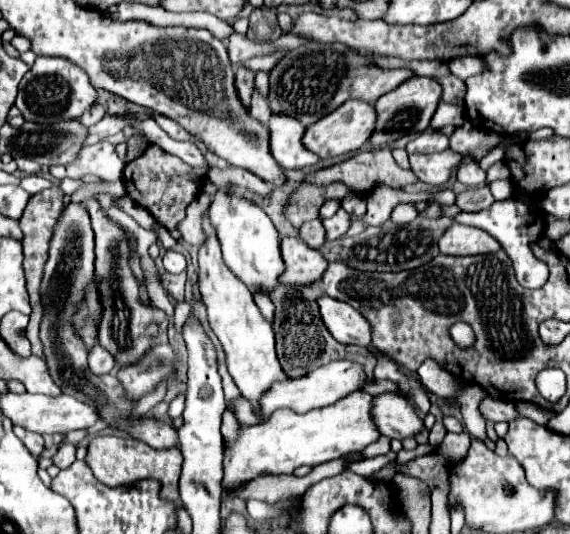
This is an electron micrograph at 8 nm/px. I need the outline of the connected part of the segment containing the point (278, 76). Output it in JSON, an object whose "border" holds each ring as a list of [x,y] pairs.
{"border":[[[308,43],[288,51],[284,61],[272,69],[268,103],[274,113],[292,113],[292,117],[300,117],[300,123],[308,127],[348,99],[362,99],[374,105],[384,93],[410,77],[414,77],[412,69],[384,69],[372,57],[356,53],[342,43]]]}

